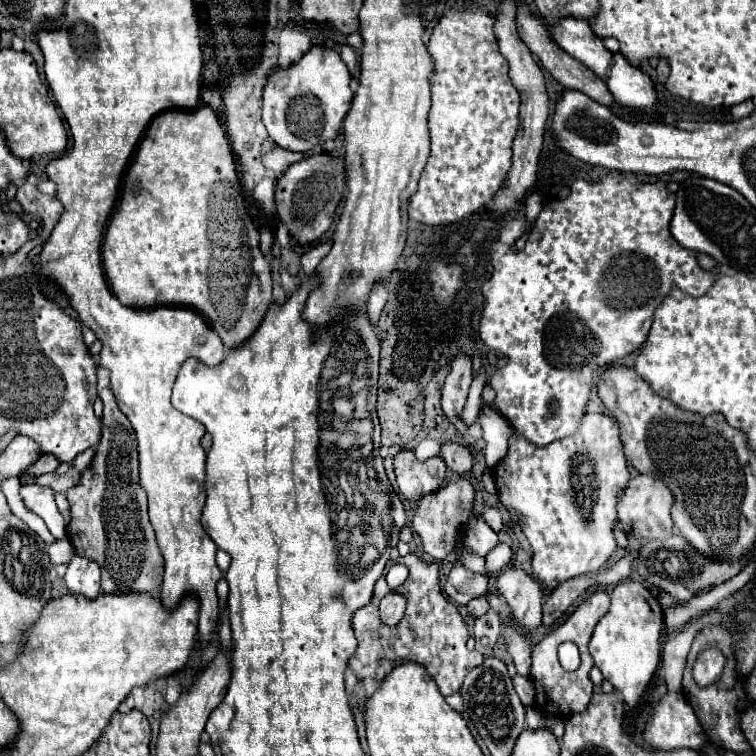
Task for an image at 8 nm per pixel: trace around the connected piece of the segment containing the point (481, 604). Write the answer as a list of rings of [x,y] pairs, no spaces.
[[[479,597],[479,599],[473,599],[473,601],[467,603],[467,615],[473,617],[473,619],[481,617],[487,611],[489,611],[489,603],[487,603],[485,597]]]

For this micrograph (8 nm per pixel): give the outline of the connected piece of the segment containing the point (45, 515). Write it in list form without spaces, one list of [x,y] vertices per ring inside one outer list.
[[[21,483],[19,495],[25,503],[25,507],[29,511],[33,511],[35,515],[39,515],[53,537],[57,539],[65,539],[67,537],[67,529],[65,529],[65,519],[59,513],[57,505],[55,505],[55,493],[49,487],[41,487],[41,485],[29,485],[29,483]]]

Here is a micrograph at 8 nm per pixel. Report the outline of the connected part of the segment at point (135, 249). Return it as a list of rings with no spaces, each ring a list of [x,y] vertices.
[[[201,105],[195,111],[165,111],[153,119],[153,123],[149,125],[147,133],[137,146],[133,160],[131,158],[123,176],[117,207],[111,215],[111,221],[107,225],[107,233],[103,239],[103,267],[105,267],[105,275],[111,283],[113,293],[117,295],[117,299],[123,305],[129,305],[135,309],[153,309],[159,305],[195,307],[199,313],[207,315],[211,327],[221,335],[223,345],[231,351],[231,349],[243,345],[259,329],[259,325],[261,325],[261,321],[263,321],[263,317],[271,305],[273,281],[271,281],[271,265],[259,249],[259,231],[253,225],[253,221],[245,209],[245,199],[243,199],[239,177],[237,177],[237,163],[235,163],[231,145],[227,141],[227,134],[223,128],[224,126],[219,123],[215,111],[207,105]]]

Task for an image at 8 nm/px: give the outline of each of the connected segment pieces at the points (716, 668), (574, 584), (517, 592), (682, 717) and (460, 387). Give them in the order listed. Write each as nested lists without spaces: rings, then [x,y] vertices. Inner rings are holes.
[[[715,647],[705,649],[693,667],[693,677],[697,683],[713,683],[721,675],[723,665],[725,657]]]
[[[585,575],[561,583],[543,603],[543,625],[553,625],[553,621],[559,619],[585,589],[589,589],[591,581],[595,581],[593,575]]]
[[[507,569],[495,577],[497,591],[505,597],[511,605],[513,617],[517,625],[525,631],[533,631],[541,625],[541,599],[543,589],[541,585],[527,575],[523,569]]]
[[[667,693],[647,723],[643,739],[663,751],[693,747],[699,749],[705,745],[707,737],[691,709],[691,705],[681,695]]]
[[[467,355],[455,357],[453,365],[451,365],[451,373],[445,379],[445,387],[443,387],[443,413],[445,417],[457,427],[459,433],[467,433],[465,423],[461,421],[461,413],[467,401],[467,393],[469,393],[469,385],[473,381],[473,373],[471,373],[471,359]]]

